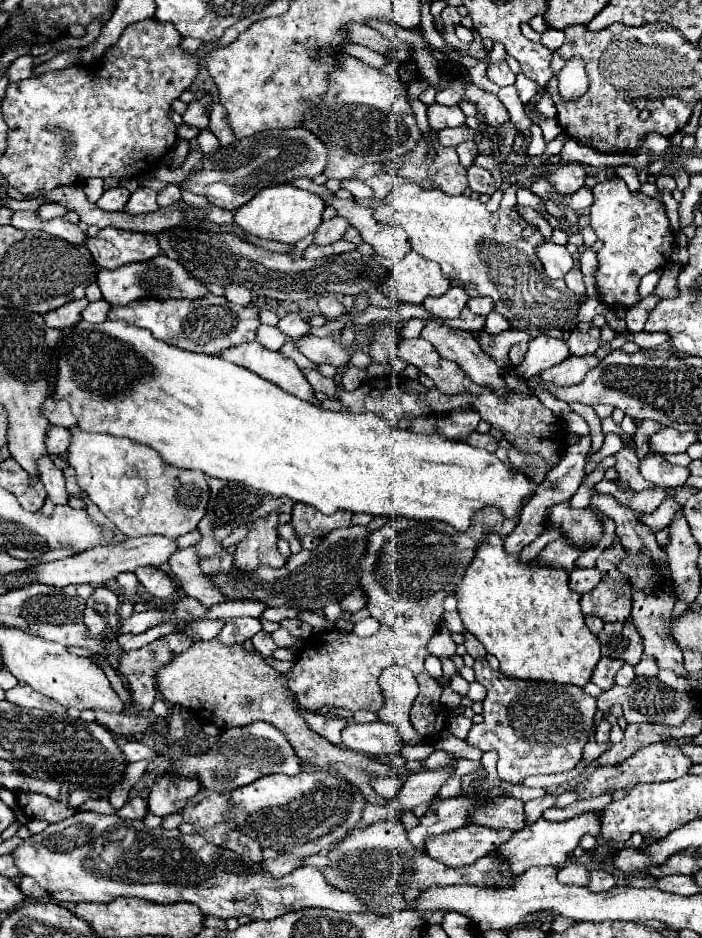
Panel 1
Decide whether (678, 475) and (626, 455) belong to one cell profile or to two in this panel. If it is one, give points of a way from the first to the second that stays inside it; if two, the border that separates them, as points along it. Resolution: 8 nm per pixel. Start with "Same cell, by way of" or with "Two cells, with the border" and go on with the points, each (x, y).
Two cells, with the border (640, 460), (639, 472), (641, 473), (641, 476), (643, 476), (645, 480), (648, 480), (649, 482), (651, 482), (651, 484), (654, 485)

